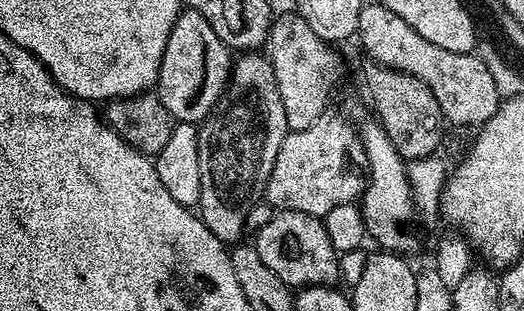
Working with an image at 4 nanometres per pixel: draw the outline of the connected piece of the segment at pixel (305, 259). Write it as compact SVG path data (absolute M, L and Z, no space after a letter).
M276 210L273 220L265 228L254 231L253 245L257 256L276 276L292 288L330 286L340 281L338 250L333 248L325 232L323 219L305 212Z

